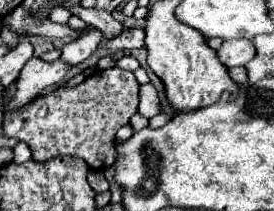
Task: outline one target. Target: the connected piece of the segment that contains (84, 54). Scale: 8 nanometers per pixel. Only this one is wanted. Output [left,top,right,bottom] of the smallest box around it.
[61,31,103,65]

